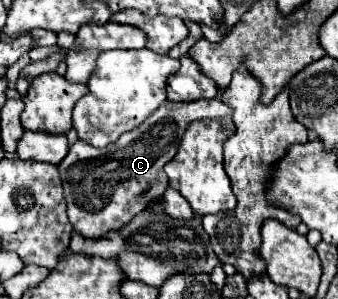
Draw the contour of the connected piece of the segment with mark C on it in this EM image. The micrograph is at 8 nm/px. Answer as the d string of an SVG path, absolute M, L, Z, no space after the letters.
M222 99L192 101L186 105L166 101L138 125L138 129L124 133L106 149L94 149L84 141L76 141L66 155L66 161L58 165L74 231L98 239L102 233L122 229L134 215L162 199L162 193L168 187L164 165L174 159L186 127L196 119L218 119L226 115L232 115L232 109L222 103Z

